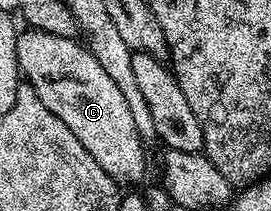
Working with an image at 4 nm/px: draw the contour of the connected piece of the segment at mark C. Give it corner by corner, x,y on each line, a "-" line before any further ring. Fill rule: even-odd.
30,28
24,31
17,40
17,60
20,75
25,79
26,85
35,89
41,104
45,104
45,108
49,108
49,112
53,112
53,116
57,116
57,120
61,120
61,124
65,124
65,128
69,128
69,132
73,132
73,136
81,140
85,152
89,152
89,156
93,156
93,160
97,160
97,164
101,164
101,168
109,172
112,180
120,184
141,181
147,170
147,154
143,151
145,143
137,132
137,124
133,124
133,115
125,104
125,96
121,96
117,84
113,84
113,79
105,73
105,68
97,64
82,41

